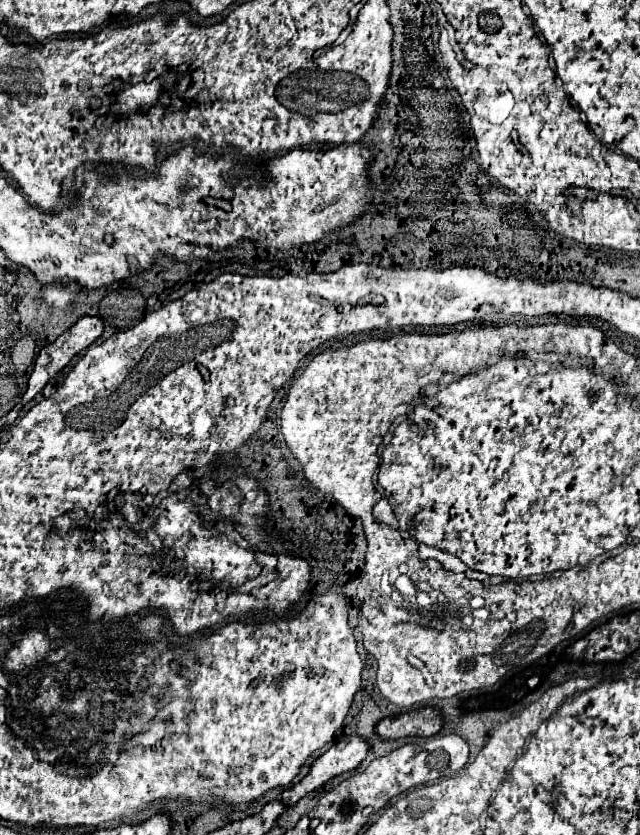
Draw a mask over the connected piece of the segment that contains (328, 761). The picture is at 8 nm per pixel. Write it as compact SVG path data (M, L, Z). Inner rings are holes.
M347 737L345 741L337 741L329 747L329 751L313 761L309 773L299 783L281 793L281 803L285 807L295 805L301 797L327 783L331 777L355 769L365 759L365 755L367 743L361 737Z

